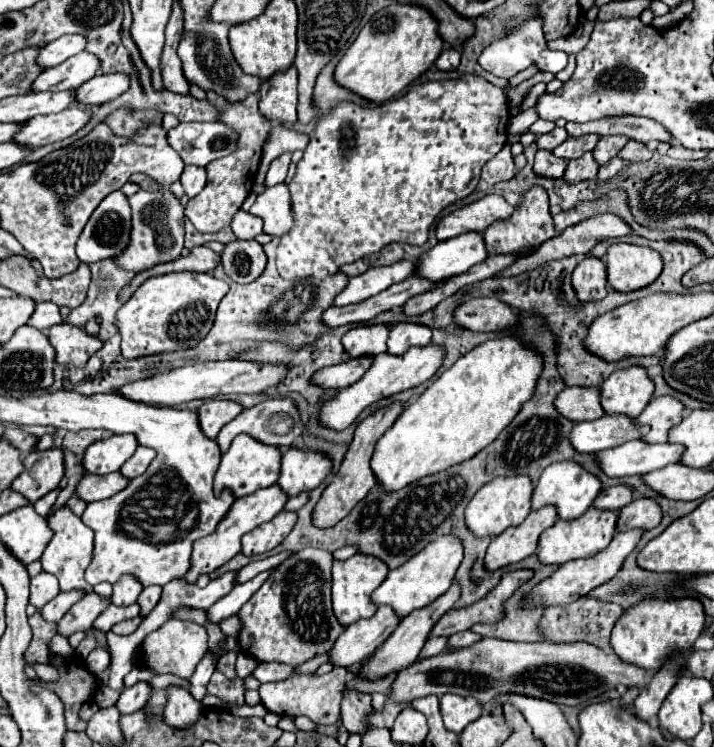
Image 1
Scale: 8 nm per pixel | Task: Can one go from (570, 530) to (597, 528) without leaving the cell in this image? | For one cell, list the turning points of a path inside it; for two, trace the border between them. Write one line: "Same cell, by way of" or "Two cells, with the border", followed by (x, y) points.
Same cell, by way of (584, 530)

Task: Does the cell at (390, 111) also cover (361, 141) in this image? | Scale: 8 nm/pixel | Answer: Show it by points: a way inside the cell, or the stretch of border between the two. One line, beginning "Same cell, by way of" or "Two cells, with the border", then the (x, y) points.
Same cell, by way of (374, 133)

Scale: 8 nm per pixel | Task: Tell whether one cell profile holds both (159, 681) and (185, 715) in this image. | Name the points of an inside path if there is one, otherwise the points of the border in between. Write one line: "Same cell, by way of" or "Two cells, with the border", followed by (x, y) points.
Two cells, with the border (163, 689), (166, 689), (168, 685), (178, 685), (179, 687), (183, 687), (184, 689), (189, 690)

